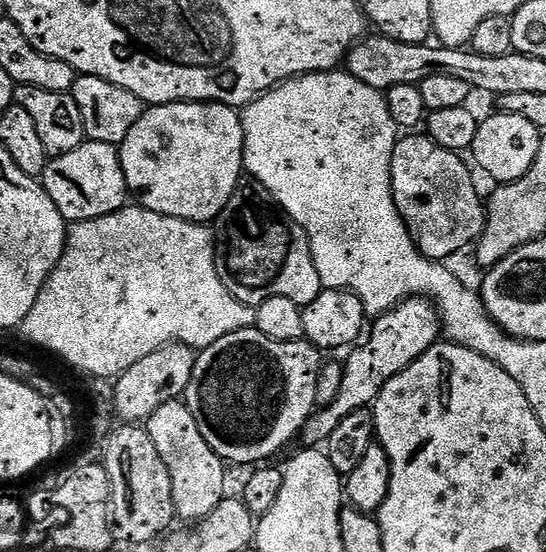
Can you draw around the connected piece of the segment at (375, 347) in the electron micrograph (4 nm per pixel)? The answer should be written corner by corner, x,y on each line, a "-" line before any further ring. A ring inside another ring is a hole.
424,297
404,300
399,306
388,311
387,314
379,316
375,323
376,328
373,329
372,336
370,336
370,331
367,338
351,352
353,355
346,359
342,390
338,397
329,407
319,408
309,419
308,424
304,426
302,439
308,442
305,444
323,444
330,439
334,429
338,429
344,418
364,408
371,408
389,381
398,377
398,373
405,371
411,363
418,361
418,357
425,355
442,335
440,312

